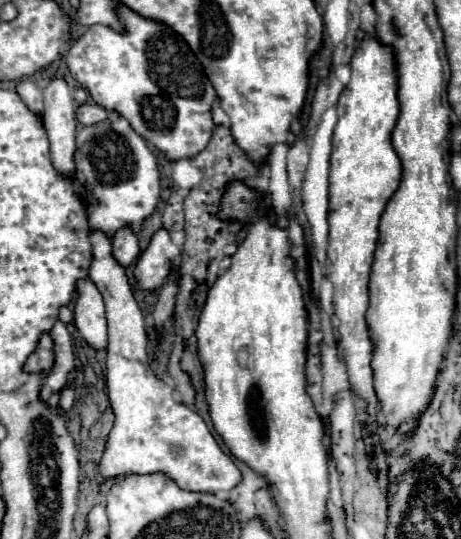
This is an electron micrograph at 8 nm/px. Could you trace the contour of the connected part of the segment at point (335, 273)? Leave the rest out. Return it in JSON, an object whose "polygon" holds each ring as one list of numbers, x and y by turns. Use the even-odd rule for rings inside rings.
{"polygon":[[375,36,363,38,361,48,355,52,351,60,351,80,345,86,339,102,337,102,337,126,333,130,333,152,331,152,331,168,329,168,329,248,327,248,327,278,333,284,333,306,335,316,339,318,339,348,343,352,343,360,347,366,347,376,351,382,351,392,365,400,367,414,371,422,363,424,363,440,367,446,369,456,369,470,375,476,385,474,387,470,381,470,379,466,379,450,383,444,383,424,379,422,379,400,373,390,373,368,371,368,371,356,375,350,375,344,371,340,371,332,365,320,365,312,369,306,369,272,373,264,373,252,377,246,377,226,381,212,387,204,387,200,393,196,393,192,399,186,401,180,401,160,397,152,391,146,391,130,395,128,397,116,399,116,399,102,397,102,397,74,395,74,395,62,391,48,381,46]]}

